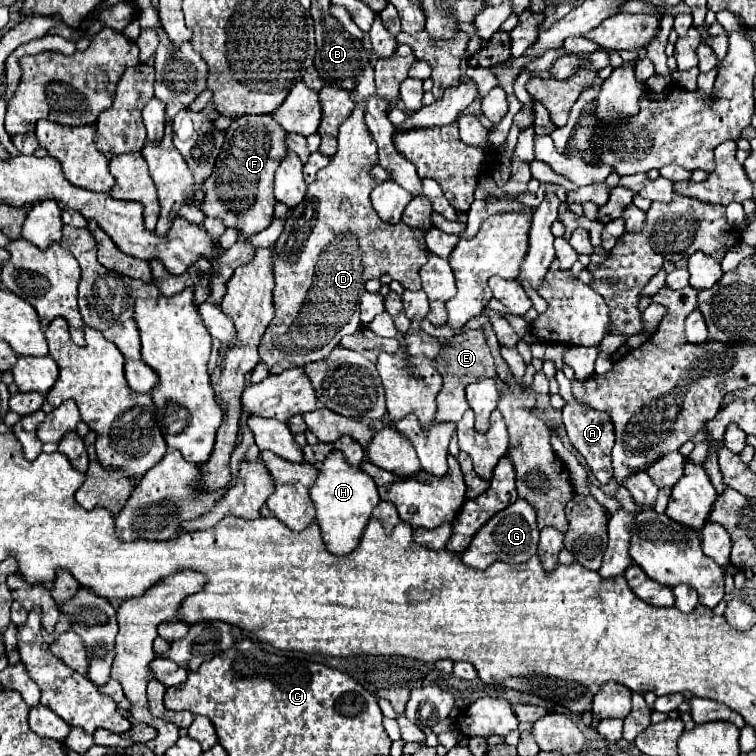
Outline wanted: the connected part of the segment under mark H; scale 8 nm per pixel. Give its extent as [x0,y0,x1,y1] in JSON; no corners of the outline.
[311,452,381,556]

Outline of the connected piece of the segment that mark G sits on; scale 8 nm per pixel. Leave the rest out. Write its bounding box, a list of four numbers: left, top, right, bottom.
[461,500,539,570]

